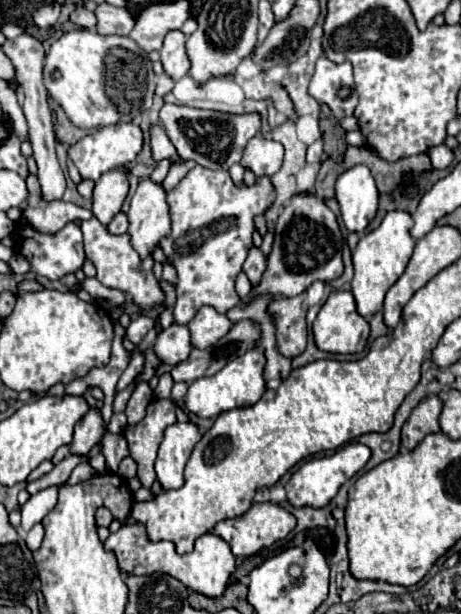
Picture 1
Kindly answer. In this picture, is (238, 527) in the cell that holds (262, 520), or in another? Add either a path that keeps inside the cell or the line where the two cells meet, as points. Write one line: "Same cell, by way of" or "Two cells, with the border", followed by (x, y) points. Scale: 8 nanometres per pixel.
Same cell, by way of (251, 526)

